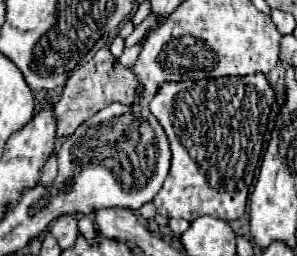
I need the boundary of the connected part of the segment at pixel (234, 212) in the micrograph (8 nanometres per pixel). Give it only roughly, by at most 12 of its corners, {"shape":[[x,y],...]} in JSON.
{"shape":[[263,73],[159,85],[171,171],[157,213],[245,213]]}

